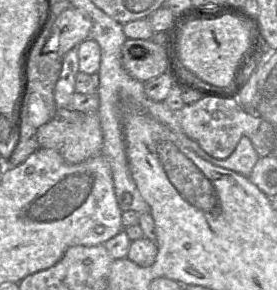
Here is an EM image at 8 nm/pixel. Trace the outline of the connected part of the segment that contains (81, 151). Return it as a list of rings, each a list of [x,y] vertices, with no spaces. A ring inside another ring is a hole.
[[[98,113],[85,114],[82,121],[68,122],[54,117],[39,127],[40,148],[56,150],[71,164],[102,154],[103,135]]]

